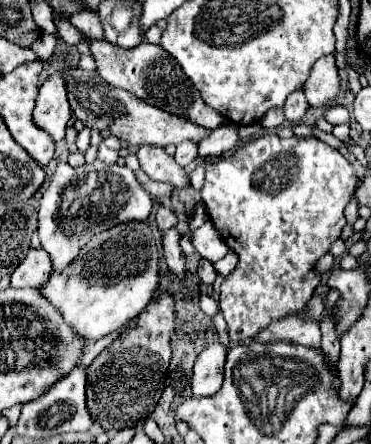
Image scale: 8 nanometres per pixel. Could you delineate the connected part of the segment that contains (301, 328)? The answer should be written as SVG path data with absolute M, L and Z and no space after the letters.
M288 315L284 319L272 321L268 327L264 327L256 337L250 337L248 341L240 341L244 345L254 343L272 343L272 341L280 341L280 339L288 339L306 347L320 347L320 327L316 321L304 321L300 317Z

